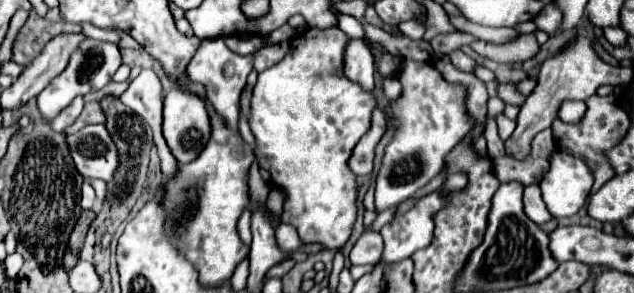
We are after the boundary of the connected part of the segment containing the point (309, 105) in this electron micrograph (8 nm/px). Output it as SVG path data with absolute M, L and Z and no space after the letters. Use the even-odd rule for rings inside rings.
M337 26L323 30L309 28L307 32L295 36L287 56L279 64L259 74L253 90L249 120L251 132L257 138L259 166L271 172L271 180L285 194L285 210L281 220L293 224L303 242L319 242L325 248L335 250L339 250L345 244L345 238L349 238L357 212L357 180L349 172L347 160L359 138L371 128L371 116L377 108L375 94L363 90L357 82L351 82L343 72L345 48L349 42L351 38Z

